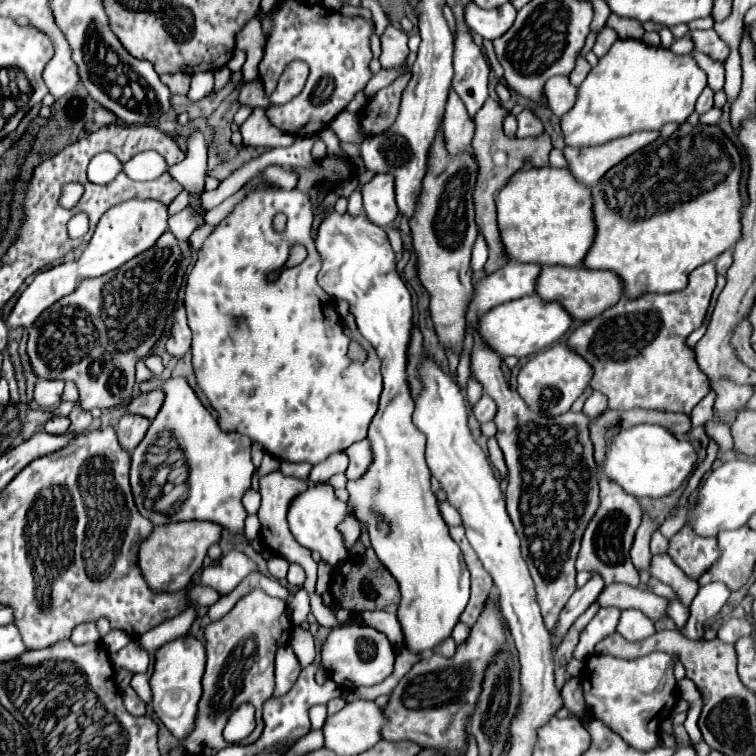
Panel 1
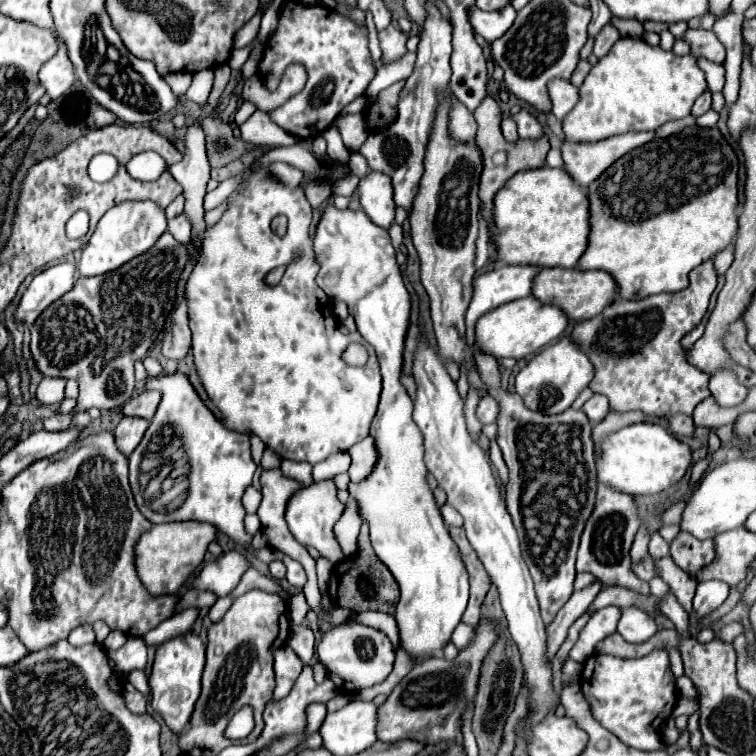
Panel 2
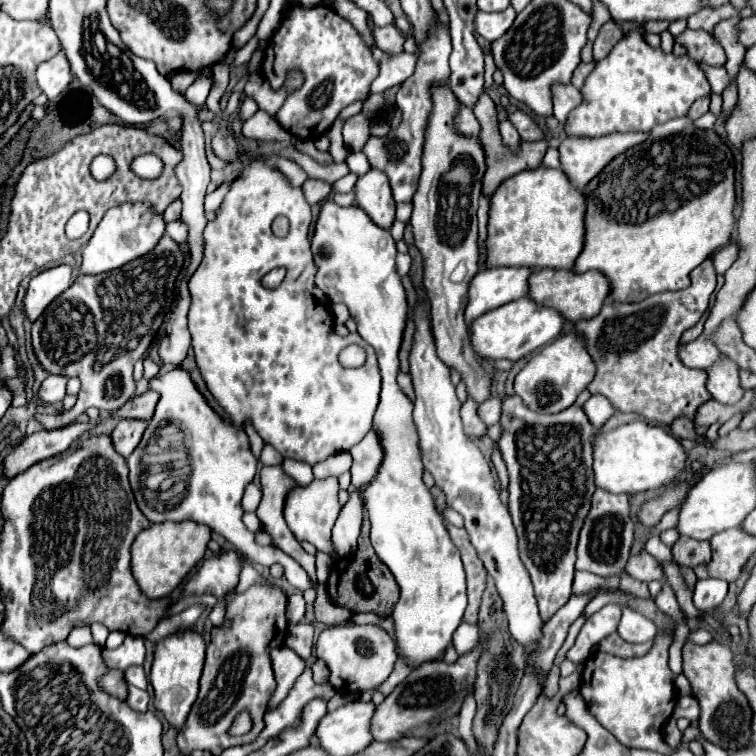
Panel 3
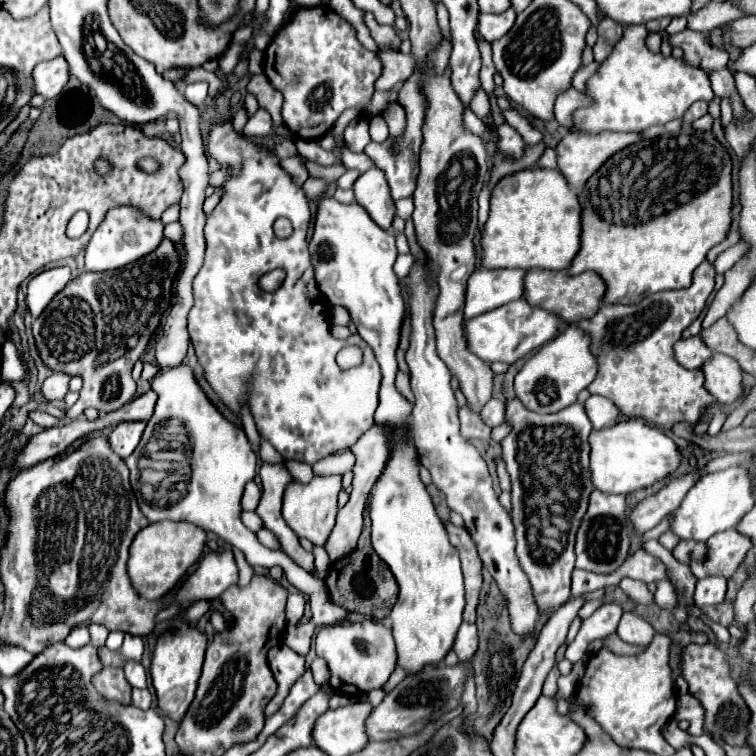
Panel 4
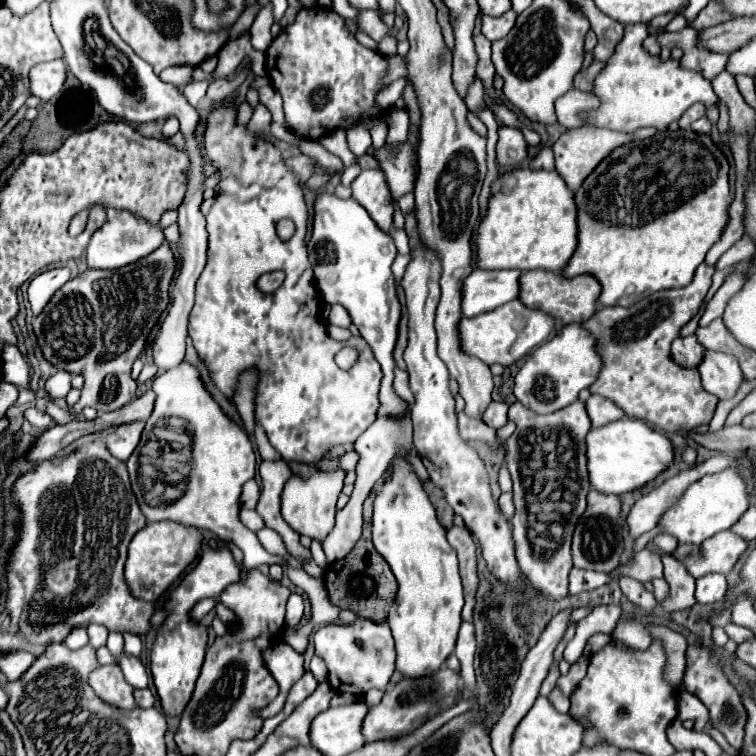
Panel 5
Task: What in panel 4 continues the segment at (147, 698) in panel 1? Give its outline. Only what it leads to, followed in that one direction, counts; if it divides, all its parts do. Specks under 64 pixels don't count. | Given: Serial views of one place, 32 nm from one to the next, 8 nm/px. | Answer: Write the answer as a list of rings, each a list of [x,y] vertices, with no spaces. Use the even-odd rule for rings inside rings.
[[[130,660],[130,662],[126,662],[124,664],[124,676],[126,676],[126,680],[134,686],[134,688],[146,688],[148,686],[148,678],[146,678],[146,670],[144,670],[144,666],[140,664],[140,662],[134,662],[134,660]]]

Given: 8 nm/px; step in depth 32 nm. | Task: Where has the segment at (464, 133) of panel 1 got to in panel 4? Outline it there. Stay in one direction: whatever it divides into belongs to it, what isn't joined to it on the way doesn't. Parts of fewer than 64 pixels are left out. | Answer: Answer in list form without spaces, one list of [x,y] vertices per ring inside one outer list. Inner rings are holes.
[[[466,108],[466,112],[464,112],[464,126],[466,126],[470,132],[478,134],[478,136],[484,136],[484,132],[486,132],[484,122],[482,122],[470,108]]]

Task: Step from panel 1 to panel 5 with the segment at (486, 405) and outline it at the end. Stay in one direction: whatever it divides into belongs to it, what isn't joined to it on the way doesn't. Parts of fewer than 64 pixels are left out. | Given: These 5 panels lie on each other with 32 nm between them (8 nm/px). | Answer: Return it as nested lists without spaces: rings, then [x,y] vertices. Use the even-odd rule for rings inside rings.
[[[492,402],[484,412],[484,422],[492,426],[494,430],[502,428],[508,422],[508,404],[504,402]]]

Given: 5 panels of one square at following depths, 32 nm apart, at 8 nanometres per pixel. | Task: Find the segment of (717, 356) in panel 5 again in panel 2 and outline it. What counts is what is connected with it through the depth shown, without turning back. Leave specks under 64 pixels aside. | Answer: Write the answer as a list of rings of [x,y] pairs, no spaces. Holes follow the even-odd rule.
[[[720,368],[714,374],[710,374],[708,390],[720,406],[736,406],[746,398],[748,392],[746,386],[742,386],[736,380],[736,374],[730,368]]]

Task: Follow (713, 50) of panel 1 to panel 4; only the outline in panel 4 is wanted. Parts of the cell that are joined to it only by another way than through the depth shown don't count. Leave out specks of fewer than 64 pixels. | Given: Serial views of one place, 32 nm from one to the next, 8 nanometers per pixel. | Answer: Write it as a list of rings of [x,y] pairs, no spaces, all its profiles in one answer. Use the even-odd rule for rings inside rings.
[[[686,28],[684,32],[670,34],[668,41],[671,47],[680,47],[684,50],[686,64],[692,64],[694,68],[702,68],[706,74],[716,72],[718,68],[726,68],[730,56],[718,48],[712,48],[702,32]]]

